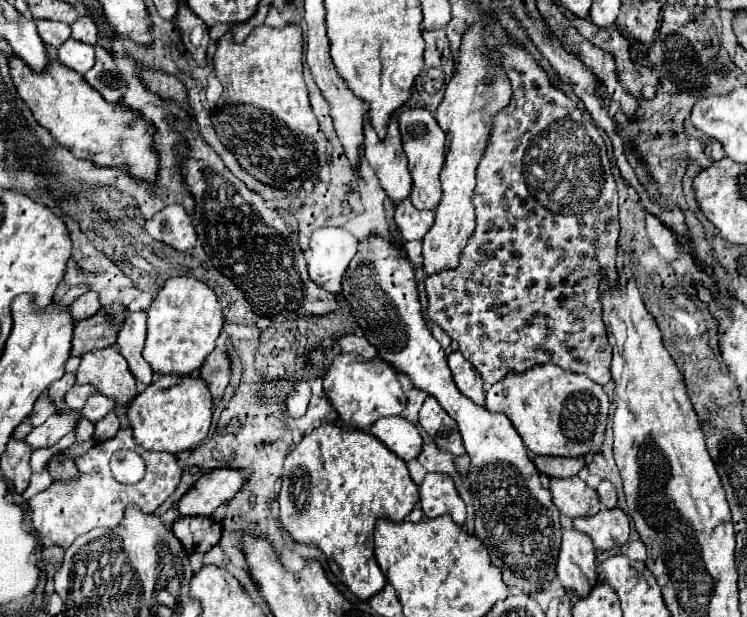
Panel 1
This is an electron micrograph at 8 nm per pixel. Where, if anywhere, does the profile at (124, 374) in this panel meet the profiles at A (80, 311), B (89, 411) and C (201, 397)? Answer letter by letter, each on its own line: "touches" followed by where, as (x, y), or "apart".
A: apart
B: touches (106, 396)
C: touches (133, 398)

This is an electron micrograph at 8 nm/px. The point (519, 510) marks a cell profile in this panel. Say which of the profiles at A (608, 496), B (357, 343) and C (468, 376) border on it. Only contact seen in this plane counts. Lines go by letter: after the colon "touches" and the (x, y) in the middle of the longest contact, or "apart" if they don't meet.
A: apart
B: touches (369, 341)
C: touches (458, 388)

